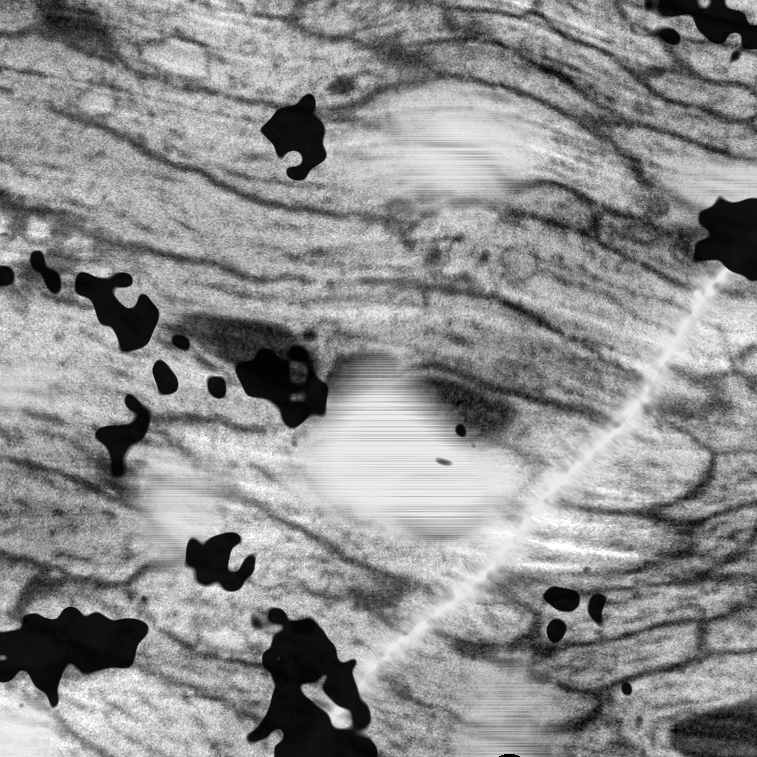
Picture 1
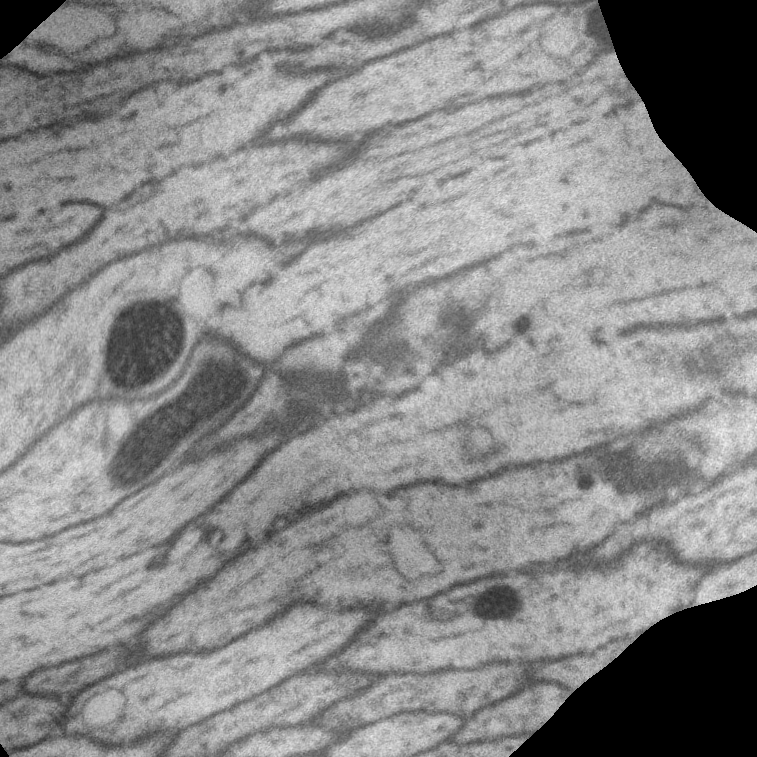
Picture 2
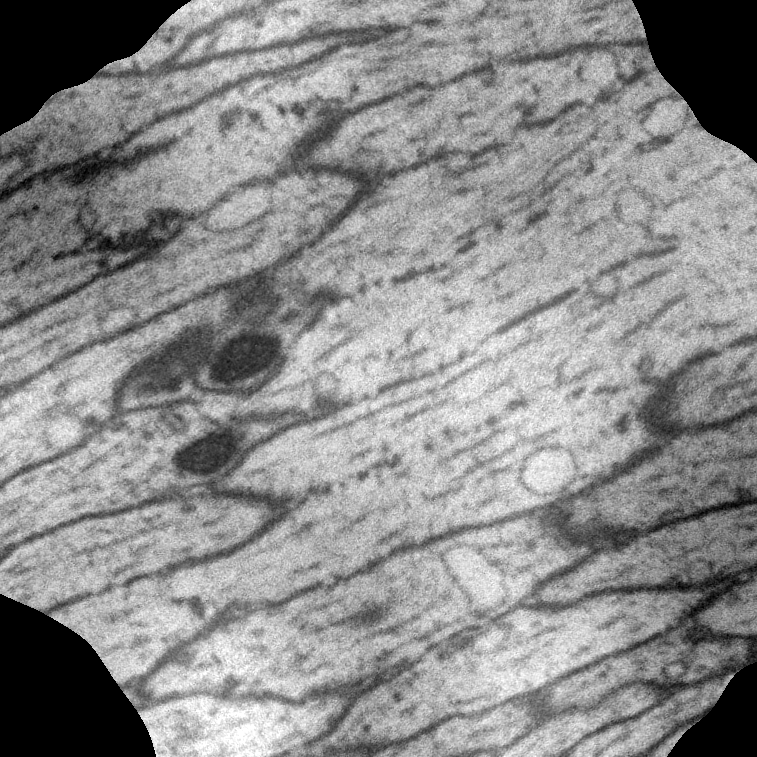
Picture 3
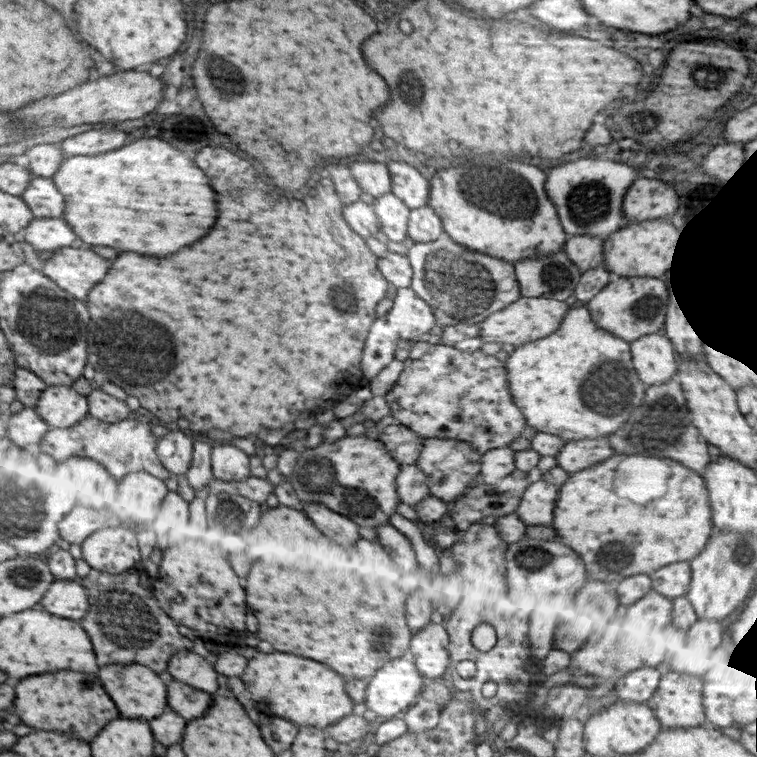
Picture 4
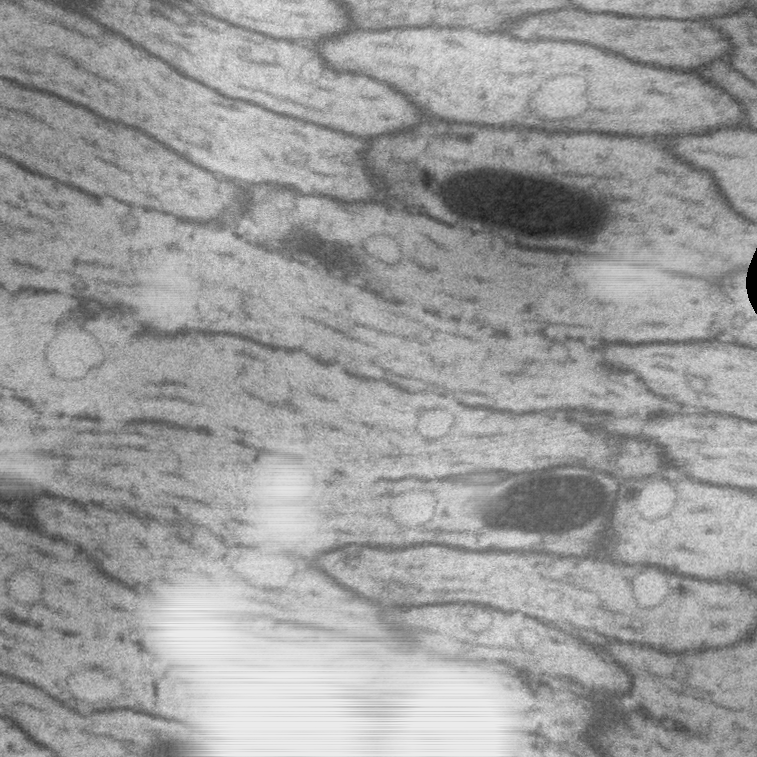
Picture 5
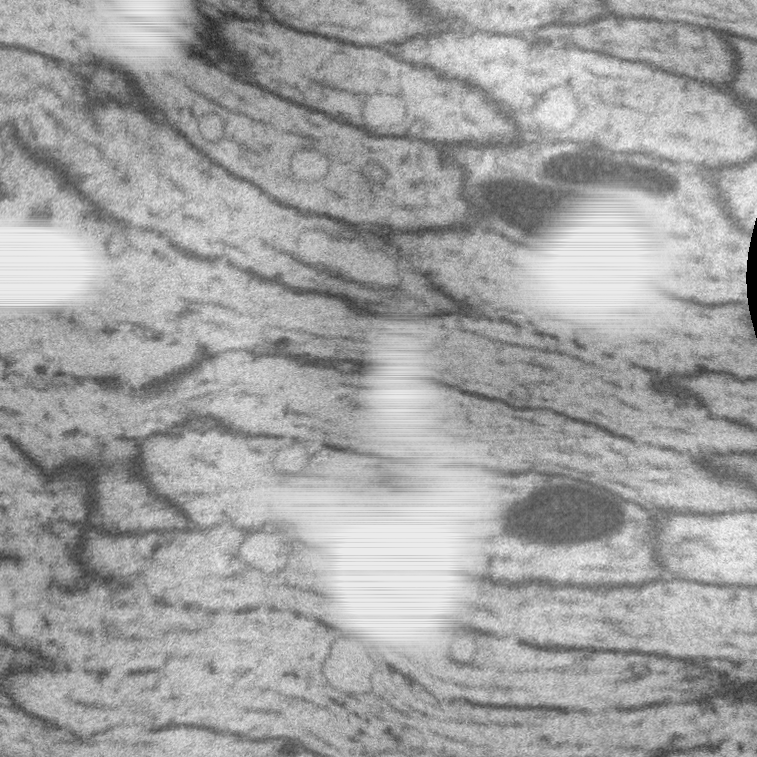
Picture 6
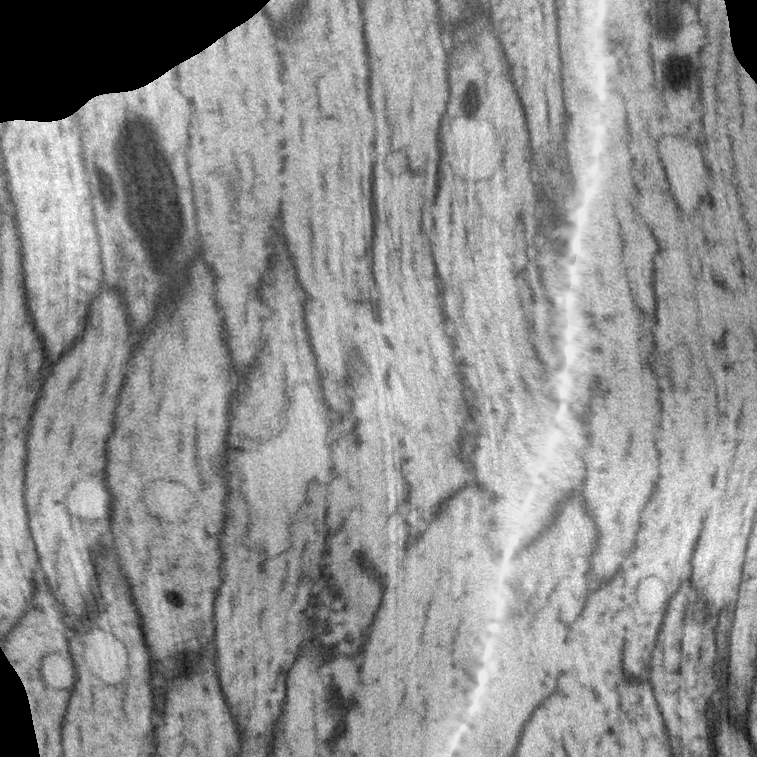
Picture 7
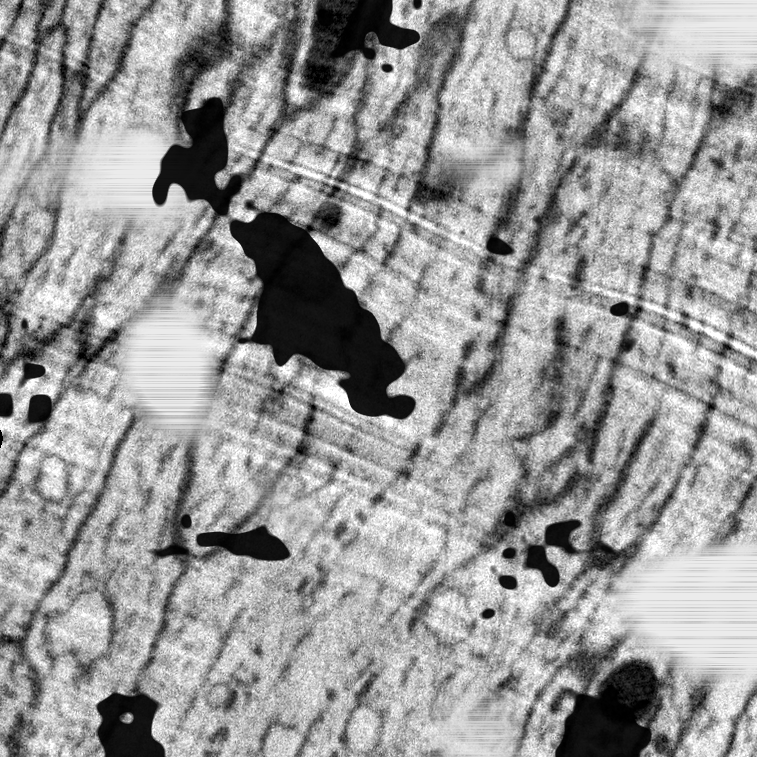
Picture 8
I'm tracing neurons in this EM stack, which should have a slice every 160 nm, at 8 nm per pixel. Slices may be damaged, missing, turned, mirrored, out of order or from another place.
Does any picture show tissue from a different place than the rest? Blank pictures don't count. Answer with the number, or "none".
4

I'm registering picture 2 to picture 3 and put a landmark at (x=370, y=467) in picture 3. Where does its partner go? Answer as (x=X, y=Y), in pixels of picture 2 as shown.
(x=279, y=436)

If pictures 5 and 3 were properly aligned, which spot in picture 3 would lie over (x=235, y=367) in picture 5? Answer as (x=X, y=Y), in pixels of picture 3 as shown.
(x=491, y=302)

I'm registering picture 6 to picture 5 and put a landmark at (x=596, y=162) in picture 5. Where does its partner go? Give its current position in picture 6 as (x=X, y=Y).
(x=581, y=166)

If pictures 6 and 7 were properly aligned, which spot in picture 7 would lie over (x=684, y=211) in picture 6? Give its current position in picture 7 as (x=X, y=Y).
(x=115, y=160)

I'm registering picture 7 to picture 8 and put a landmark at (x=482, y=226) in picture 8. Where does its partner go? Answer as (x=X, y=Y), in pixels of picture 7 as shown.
(x=377, y=275)

